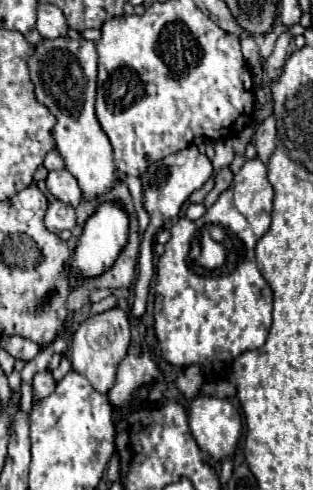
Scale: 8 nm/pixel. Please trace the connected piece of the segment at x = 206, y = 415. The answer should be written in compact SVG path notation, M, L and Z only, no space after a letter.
M198 395L188 407L188 423L198 447L206 451L214 461L224 461L234 457L238 439L242 435L242 421L240 421L240 413L232 407L232 403L228 403L226 399Z

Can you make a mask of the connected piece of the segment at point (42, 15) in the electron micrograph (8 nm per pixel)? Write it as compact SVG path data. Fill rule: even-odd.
M38 3L36 7L36 25L34 29L46 37L46 39L56 39L62 37L66 33L66 25L64 25L64 15L60 13L60 9L56 5L50 3Z

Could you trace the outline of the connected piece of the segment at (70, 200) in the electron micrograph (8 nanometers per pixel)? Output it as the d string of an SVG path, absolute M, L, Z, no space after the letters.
M66 169L50 171L48 179L46 179L46 187L56 199L60 199L60 201L64 201L72 207L78 207L80 201L82 201L82 191L78 187L78 181Z

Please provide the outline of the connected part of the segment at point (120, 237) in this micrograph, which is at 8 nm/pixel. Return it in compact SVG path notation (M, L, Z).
M102 203L102 205L98 205L96 213L84 225L84 233L78 239L78 245L74 249L74 255L72 255L68 267L74 269L74 273L80 273L84 277L96 277L96 275L104 273L110 265L114 265L118 253L126 245L128 221L130 221L128 215L122 211L122 207L118 203Z

